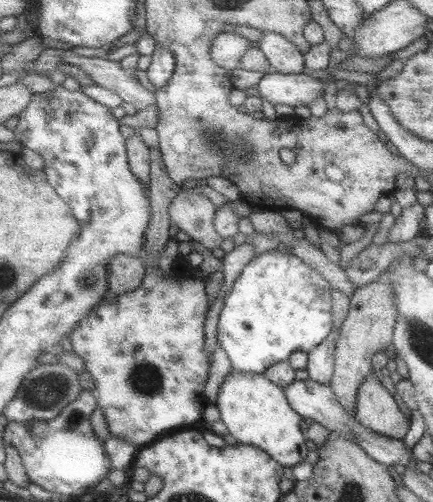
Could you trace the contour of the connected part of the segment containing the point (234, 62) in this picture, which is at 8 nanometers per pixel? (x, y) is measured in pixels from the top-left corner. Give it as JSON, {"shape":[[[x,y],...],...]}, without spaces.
{"shape":[[[233,30],[223,31],[210,42],[210,57],[217,66],[235,70],[240,66],[240,56],[243,56],[250,48],[249,40],[233,33]]]}

